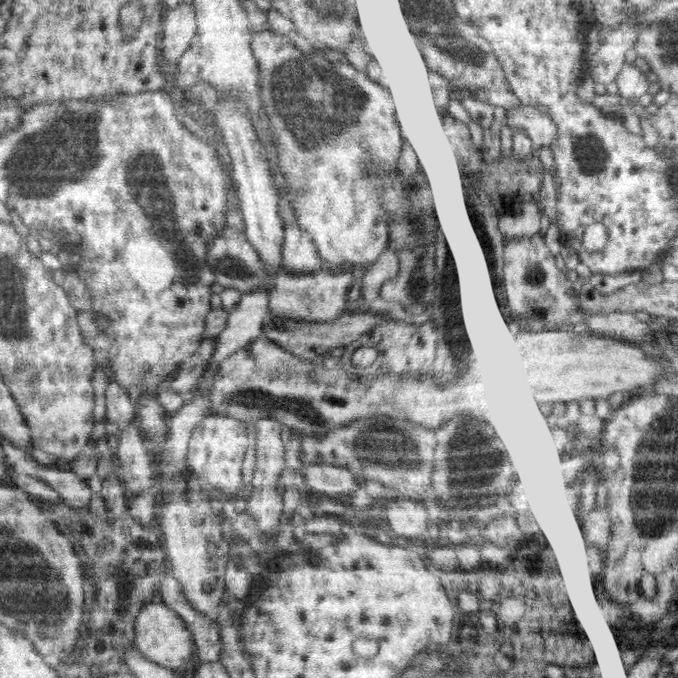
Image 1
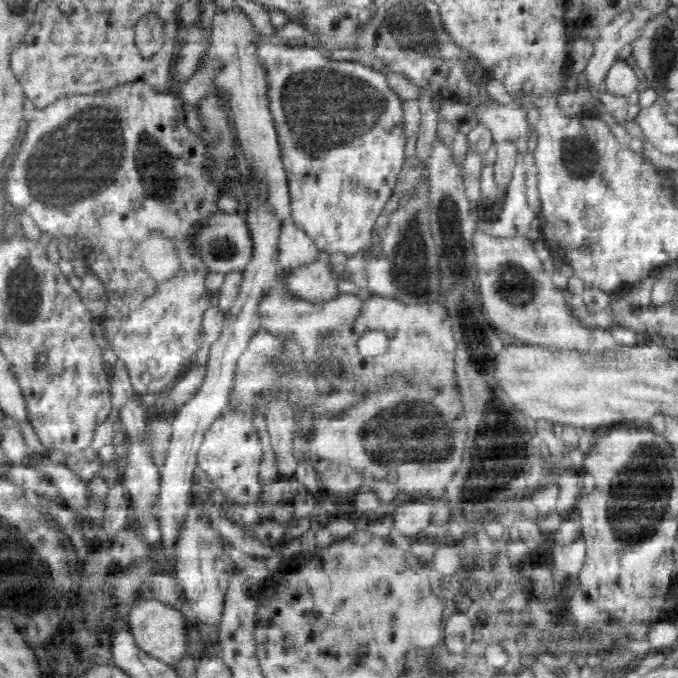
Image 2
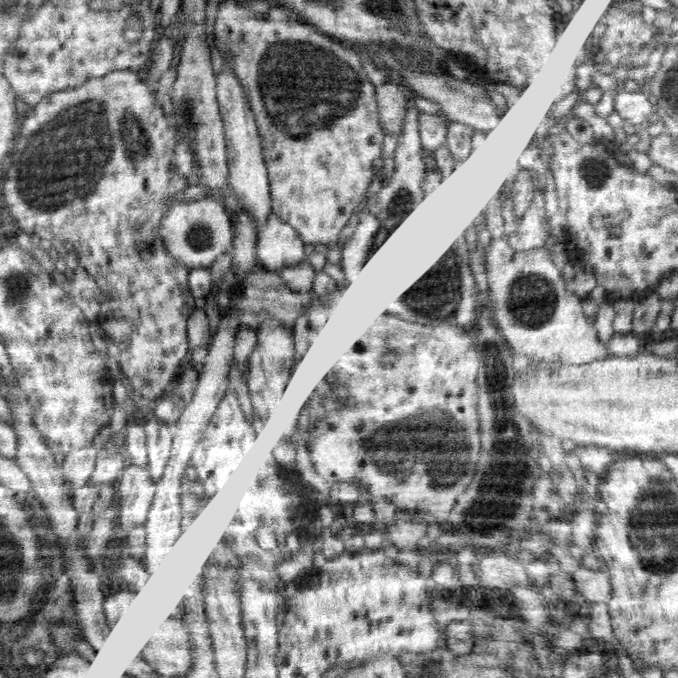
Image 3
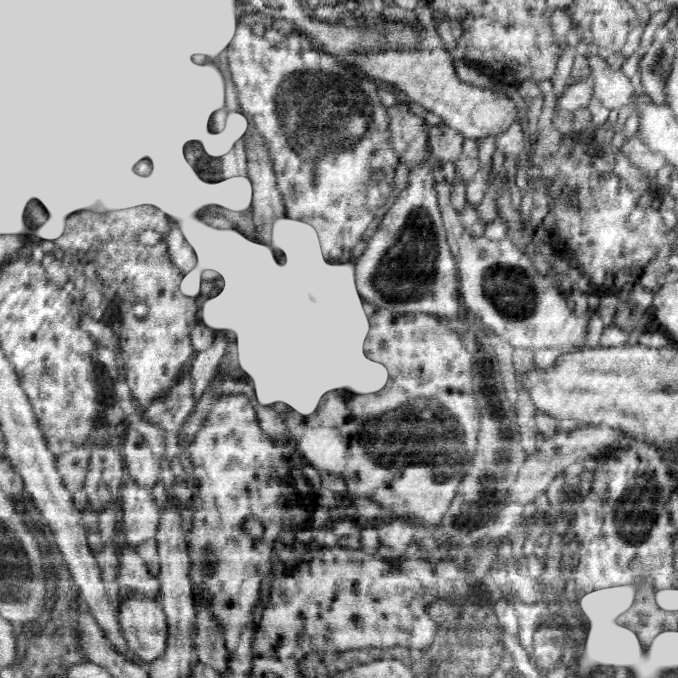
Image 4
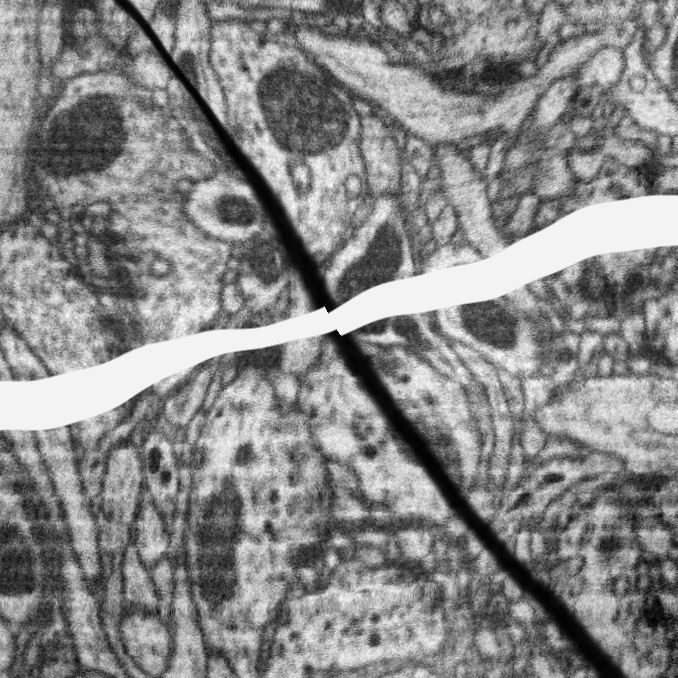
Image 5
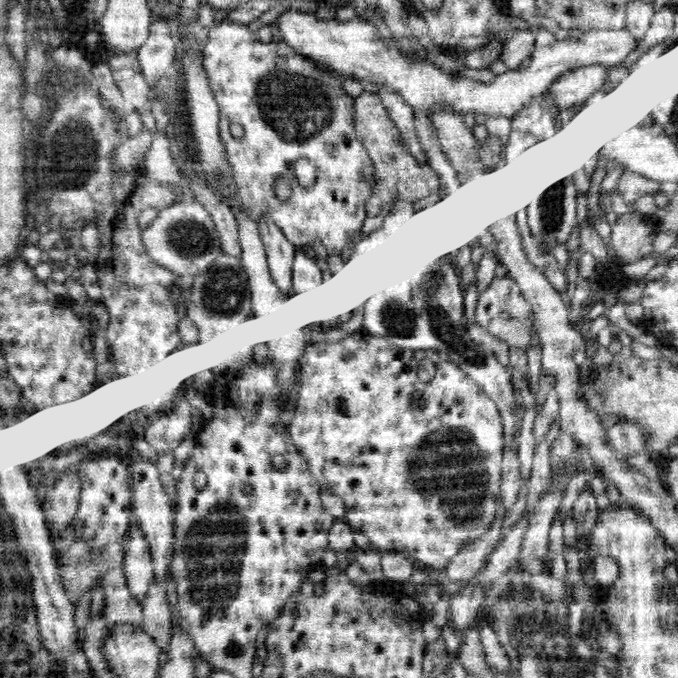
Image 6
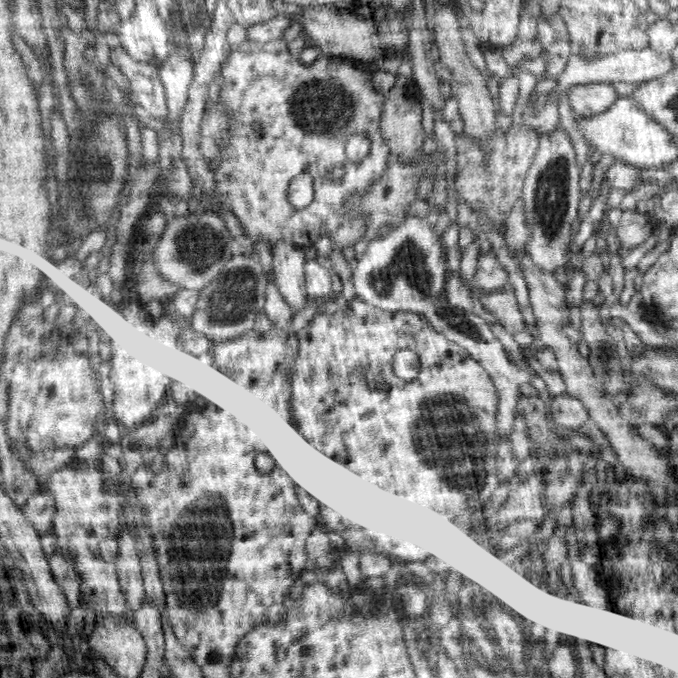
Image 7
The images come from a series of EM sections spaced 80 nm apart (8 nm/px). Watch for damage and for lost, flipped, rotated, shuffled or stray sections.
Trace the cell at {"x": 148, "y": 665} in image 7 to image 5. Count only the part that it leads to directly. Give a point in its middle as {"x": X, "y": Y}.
{"x": 163, "y": 575}

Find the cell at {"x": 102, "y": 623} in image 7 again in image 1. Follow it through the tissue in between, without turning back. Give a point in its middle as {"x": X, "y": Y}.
{"x": 160, "y": 634}

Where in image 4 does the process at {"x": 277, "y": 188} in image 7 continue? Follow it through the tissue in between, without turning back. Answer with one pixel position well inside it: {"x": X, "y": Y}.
{"x": 326, "y": 129}

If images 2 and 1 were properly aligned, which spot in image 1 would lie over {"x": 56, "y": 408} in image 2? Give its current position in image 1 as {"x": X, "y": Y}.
{"x": 42, "y": 412}

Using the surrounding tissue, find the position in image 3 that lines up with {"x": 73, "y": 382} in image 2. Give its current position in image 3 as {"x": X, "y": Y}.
{"x": 77, "y": 384}

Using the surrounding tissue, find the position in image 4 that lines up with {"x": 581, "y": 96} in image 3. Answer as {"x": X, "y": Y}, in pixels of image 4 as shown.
{"x": 566, "y": 75}

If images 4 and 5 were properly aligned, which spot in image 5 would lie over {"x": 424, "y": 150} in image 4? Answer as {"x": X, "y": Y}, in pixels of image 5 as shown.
{"x": 397, "y": 160}

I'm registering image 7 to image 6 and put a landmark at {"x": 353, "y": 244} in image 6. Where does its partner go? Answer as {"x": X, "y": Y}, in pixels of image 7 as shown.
{"x": 364, "y": 243}

